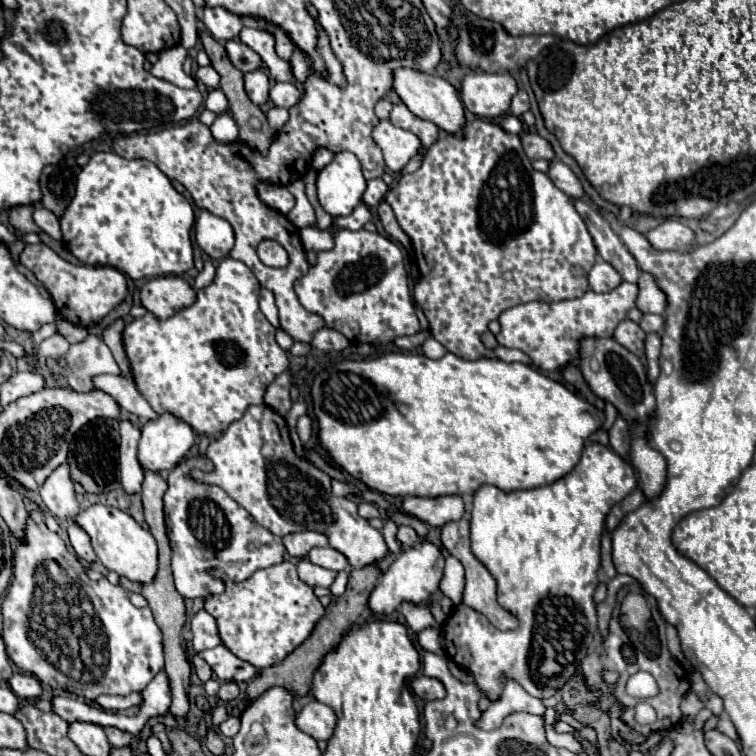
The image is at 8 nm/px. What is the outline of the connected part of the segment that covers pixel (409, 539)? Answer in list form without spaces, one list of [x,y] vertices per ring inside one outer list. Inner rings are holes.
[[[399,526],[399,530],[397,530],[397,540],[399,540],[403,546],[413,546],[415,542],[419,542],[419,536],[417,536],[417,532],[415,532],[411,526]]]

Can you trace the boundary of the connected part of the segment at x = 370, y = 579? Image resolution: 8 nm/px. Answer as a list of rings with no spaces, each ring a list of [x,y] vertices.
[[[365,566],[365,568],[361,568],[361,570],[351,570],[351,574],[349,574],[349,584],[347,584],[347,592],[341,594],[341,596],[331,598],[331,604],[327,606],[325,616],[315,624],[311,636],[309,636],[299,648],[295,648],[281,664],[275,664],[275,666],[269,666],[269,668],[265,668],[265,670],[259,670],[257,680],[253,678],[253,680],[249,682],[249,686],[247,686],[247,698],[249,698],[249,702],[255,702],[255,700],[257,700],[265,690],[269,690],[271,686],[285,686],[295,698],[305,696],[305,694],[309,692],[309,688],[311,688],[313,672],[315,672],[317,666],[321,664],[323,656],[325,656],[329,650],[333,650],[333,648],[337,646],[337,642],[341,640],[341,636],[349,630],[349,626],[355,624],[355,622],[363,616],[363,612],[365,612],[365,608],[367,608],[369,594],[371,594],[371,590],[375,588],[377,578],[379,578],[379,570],[377,570],[375,566]]]

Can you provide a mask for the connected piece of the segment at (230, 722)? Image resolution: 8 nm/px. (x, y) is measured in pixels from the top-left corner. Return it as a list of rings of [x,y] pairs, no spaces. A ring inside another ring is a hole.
[[[229,716],[221,726],[219,726],[219,730],[225,734],[225,736],[229,736],[229,738],[233,738],[237,732],[239,732],[239,718],[235,718],[235,716]]]

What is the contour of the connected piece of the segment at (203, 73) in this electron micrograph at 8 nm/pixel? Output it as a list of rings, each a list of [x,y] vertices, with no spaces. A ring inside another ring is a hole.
[[[207,66],[207,68],[197,68],[197,80],[201,80],[205,86],[209,86],[209,88],[219,88],[219,74],[211,68],[211,66]]]

